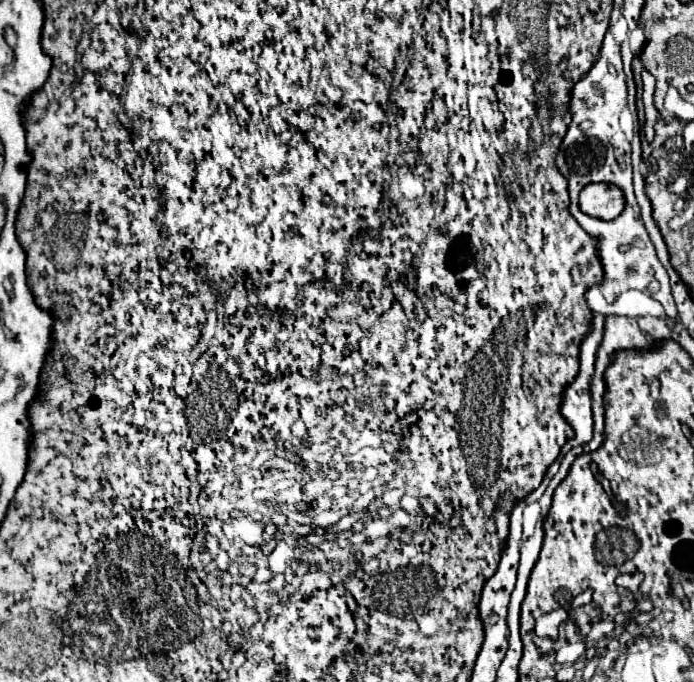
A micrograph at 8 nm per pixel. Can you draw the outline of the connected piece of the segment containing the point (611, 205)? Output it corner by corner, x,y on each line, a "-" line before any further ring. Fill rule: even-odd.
589,183
579,193
579,209
585,215
611,221
621,215
625,197
621,189
609,183

